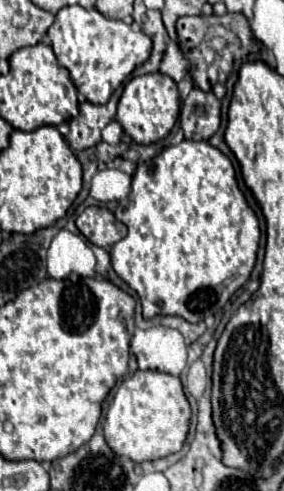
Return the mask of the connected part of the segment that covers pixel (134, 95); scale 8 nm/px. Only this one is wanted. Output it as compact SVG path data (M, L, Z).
M160 72L154 74L144 74L136 76L124 86L124 92L118 102L118 114L116 120L122 124L124 132L138 144L152 144L168 136L172 126L178 120L180 112L180 98L178 98L178 88L176 82Z

